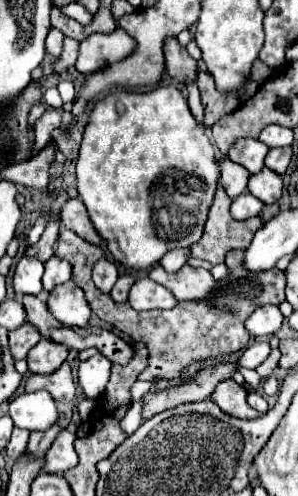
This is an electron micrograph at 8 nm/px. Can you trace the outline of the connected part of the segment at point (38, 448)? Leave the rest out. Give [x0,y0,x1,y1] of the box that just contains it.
[25,425,61,459]

